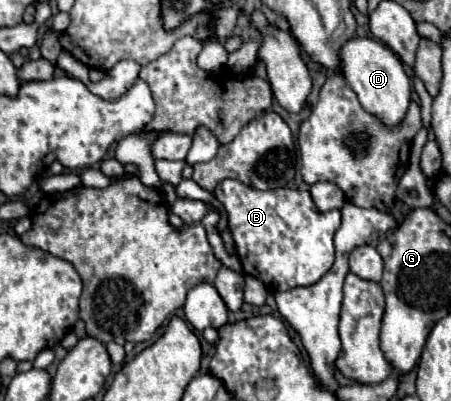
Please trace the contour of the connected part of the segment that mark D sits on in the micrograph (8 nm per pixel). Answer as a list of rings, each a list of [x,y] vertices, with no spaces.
[[[354,36],[340,48],[340,64],[346,82],[356,92],[362,108],[378,116],[384,124],[398,126],[410,104],[410,80],[396,54],[374,38]]]

